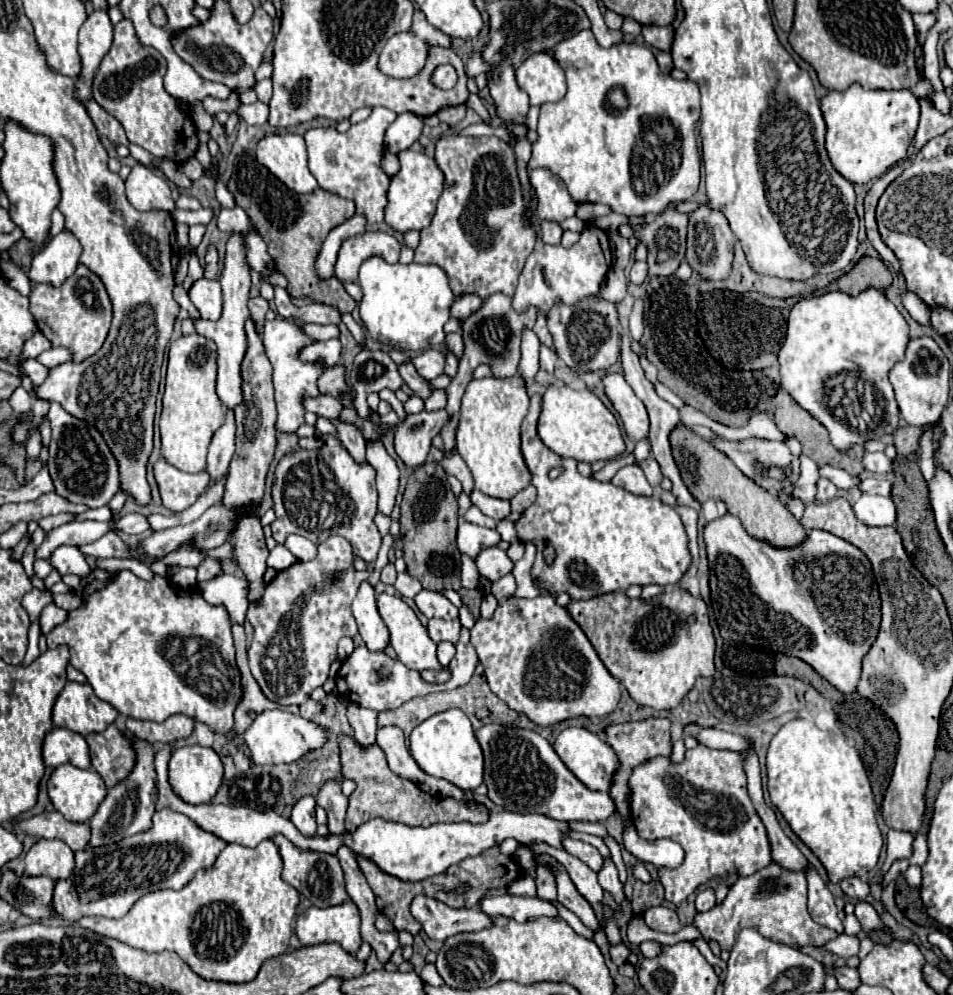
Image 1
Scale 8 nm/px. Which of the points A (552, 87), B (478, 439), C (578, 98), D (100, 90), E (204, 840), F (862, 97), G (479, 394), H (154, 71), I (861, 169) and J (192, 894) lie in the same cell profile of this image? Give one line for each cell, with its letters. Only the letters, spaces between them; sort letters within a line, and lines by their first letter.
A
B G
C
D H
E
F I
J

